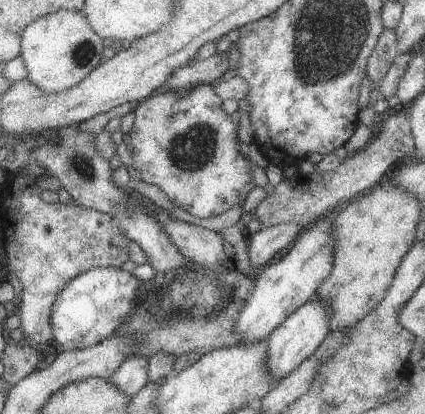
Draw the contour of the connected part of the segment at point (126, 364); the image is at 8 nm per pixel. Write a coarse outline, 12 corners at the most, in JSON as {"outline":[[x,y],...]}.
{"outline":[[147,356],[127,358],[109,379],[135,397],[147,385]]}

